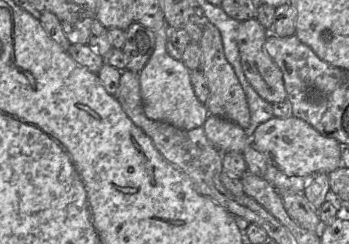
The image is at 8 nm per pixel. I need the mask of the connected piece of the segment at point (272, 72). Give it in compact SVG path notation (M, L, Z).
M256 18L241 21L237 44L243 72L261 98L271 104L287 100L283 75L265 49L268 31Z

